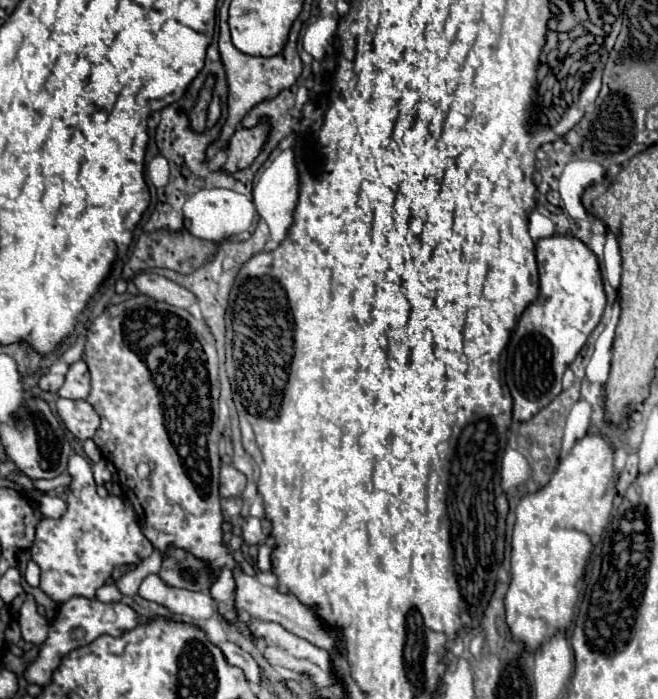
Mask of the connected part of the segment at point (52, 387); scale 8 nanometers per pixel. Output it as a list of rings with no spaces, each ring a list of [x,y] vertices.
[[[42,374],[38,380],[38,386],[46,392],[58,392],[62,384],[64,384],[64,376],[58,376],[58,374]]]

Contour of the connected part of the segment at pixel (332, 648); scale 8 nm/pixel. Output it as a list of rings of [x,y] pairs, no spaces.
[[[234,568],[234,580],[236,580],[236,594],[234,594],[234,604],[238,610],[248,612],[252,618],[266,620],[266,622],[276,622],[282,624],[288,632],[312,642],[314,646],[320,646],[328,650],[330,654],[338,652],[338,632],[334,630],[324,630],[322,622],[318,620],[314,608],[306,608],[302,602],[298,602],[294,596],[280,594],[276,588],[262,586],[254,576],[248,576],[242,568]]]

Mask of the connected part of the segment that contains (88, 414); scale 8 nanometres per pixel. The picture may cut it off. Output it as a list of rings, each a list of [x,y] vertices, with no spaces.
[[[58,398],[56,410],[66,424],[66,428],[80,440],[88,440],[94,436],[96,428],[100,426],[100,418],[94,408],[86,400],[68,400]]]

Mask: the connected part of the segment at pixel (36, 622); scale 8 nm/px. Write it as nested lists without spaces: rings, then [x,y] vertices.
[[[26,594],[26,600],[20,608],[20,630],[24,642],[42,644],[48,636],[48,620],[36,612],[36,602],[32,594]]]

